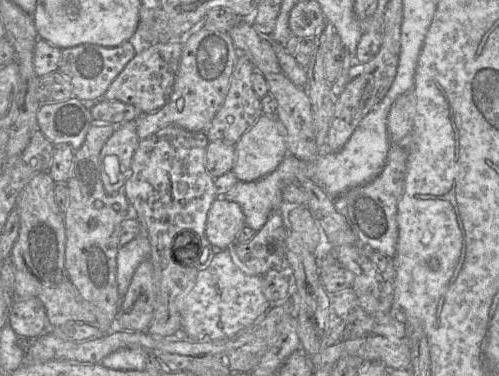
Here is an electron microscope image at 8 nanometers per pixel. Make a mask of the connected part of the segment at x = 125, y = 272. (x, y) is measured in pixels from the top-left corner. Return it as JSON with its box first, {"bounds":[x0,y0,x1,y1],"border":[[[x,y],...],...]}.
{"bounds":[116,237,144,300],"border":[[[135,237],[124,246],[120,246],[116,258],[116,278],[120,300],[125,296],[132,276],[144,260],[144,250],[140,246],[142,237]]]}

